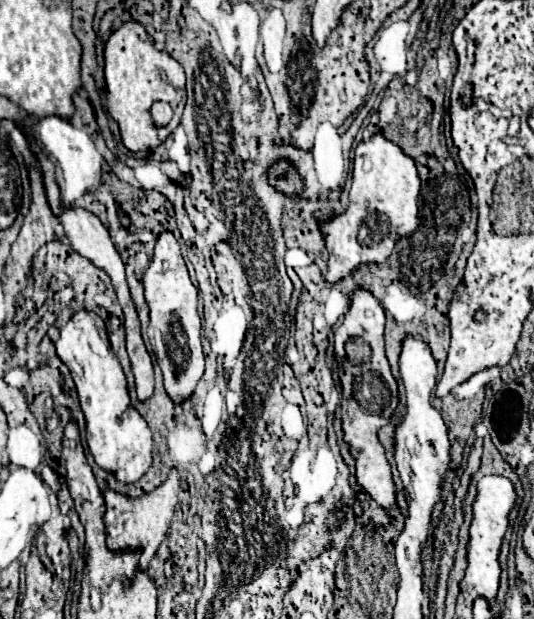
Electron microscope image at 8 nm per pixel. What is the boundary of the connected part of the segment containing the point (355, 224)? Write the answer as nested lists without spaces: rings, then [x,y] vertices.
[[[374,134],[368,142],[360,142],[354,150],[348,210],[318,222],[330,256],[326,280],[336,282],[350,274],[362,262],[386,262],[386,258],[394,250],[396,240],[400,236],[412,234],[420,224],[416,206],[418,192],[420,178],[410,156],[406,156],[396,144],[386,140],[382,134]]]

